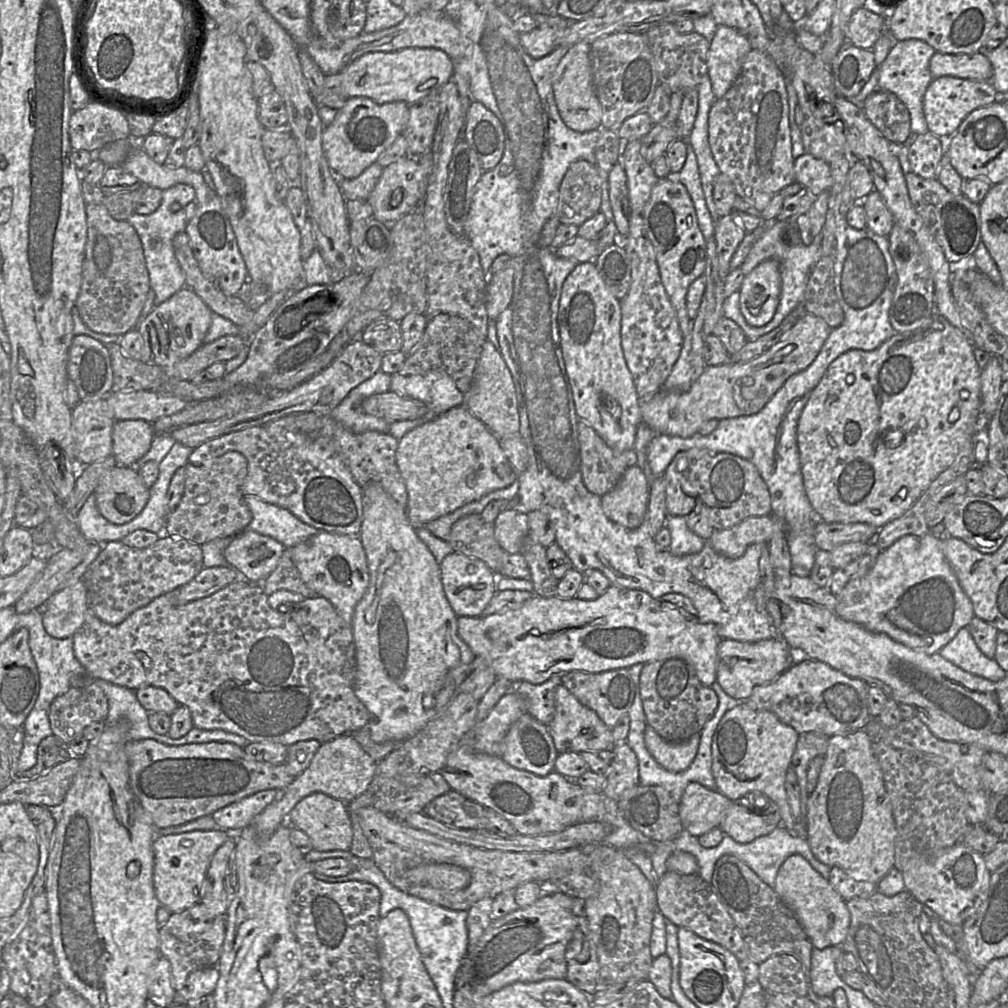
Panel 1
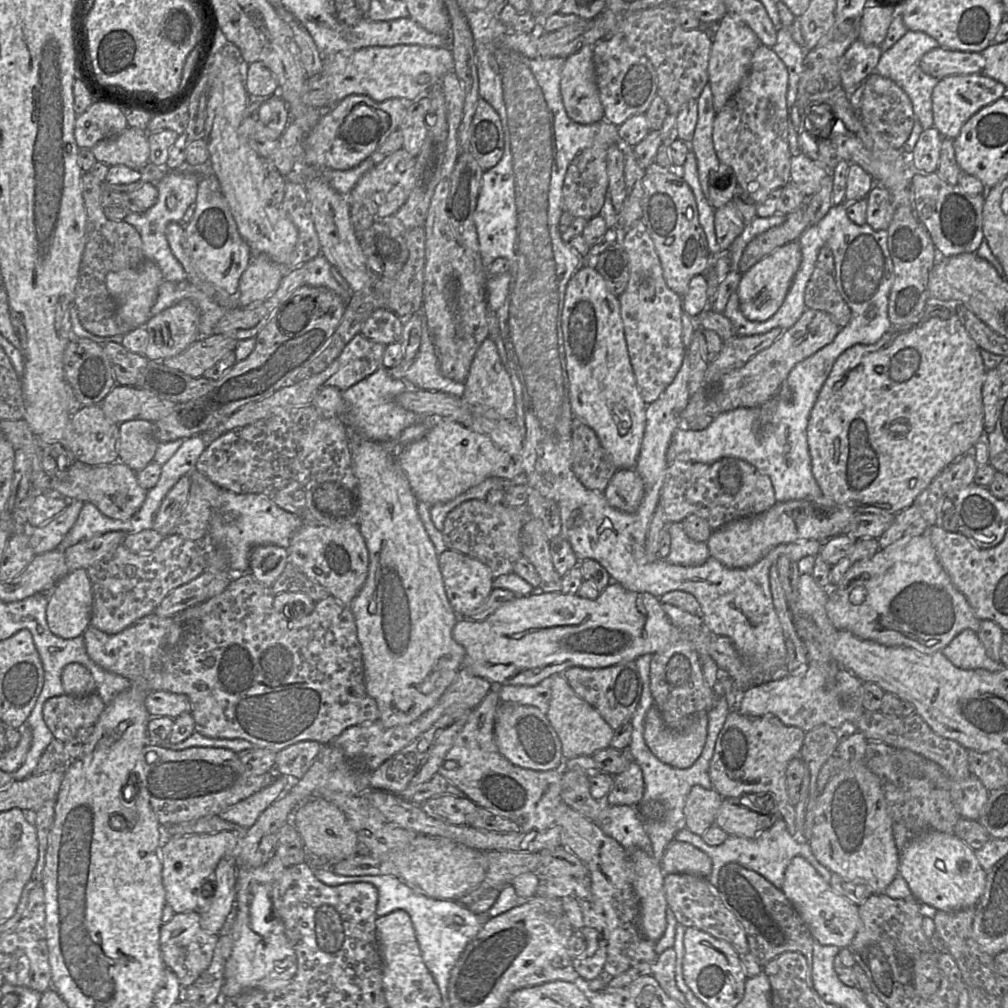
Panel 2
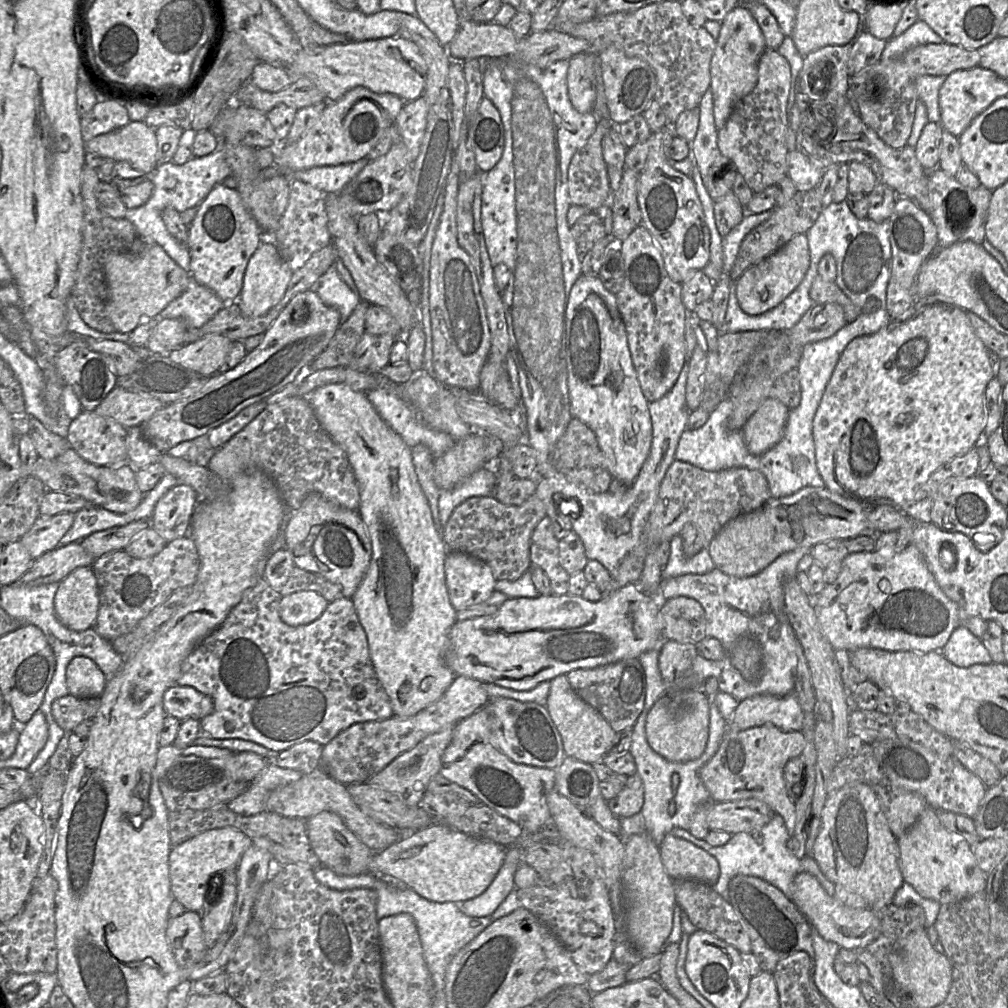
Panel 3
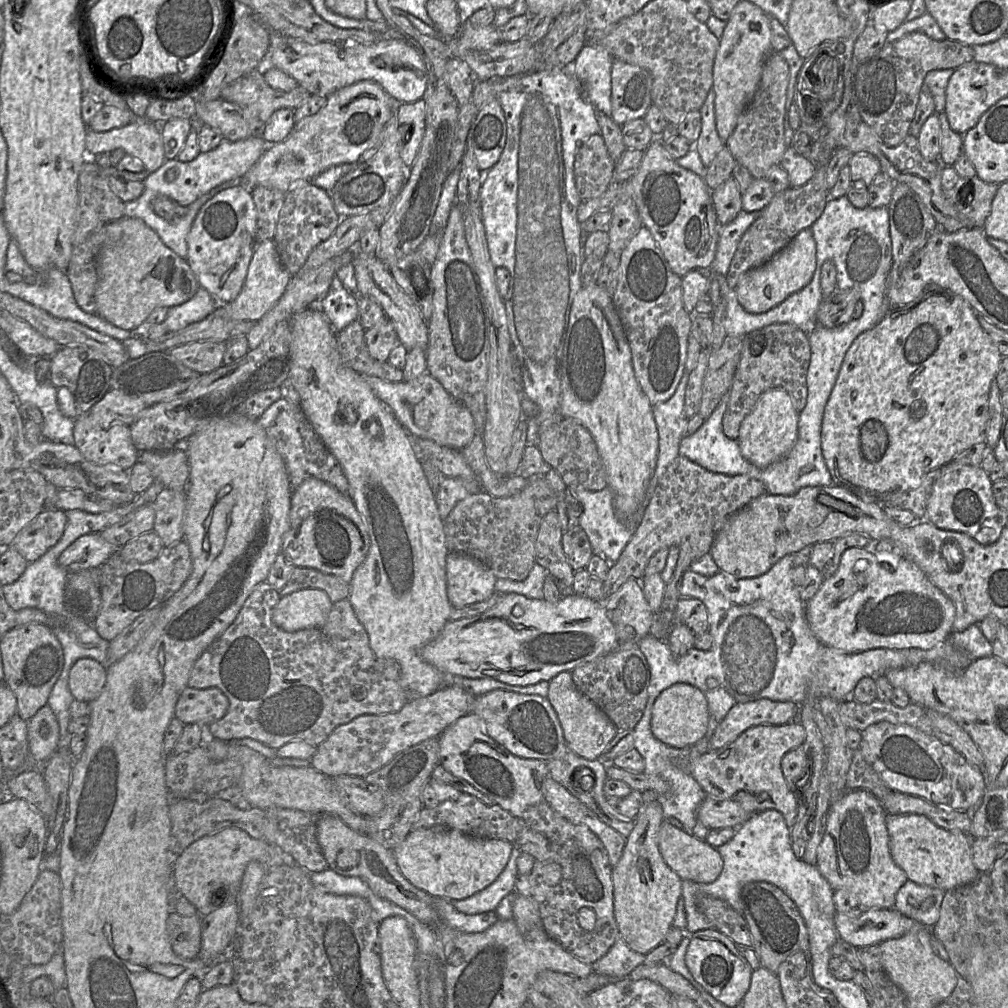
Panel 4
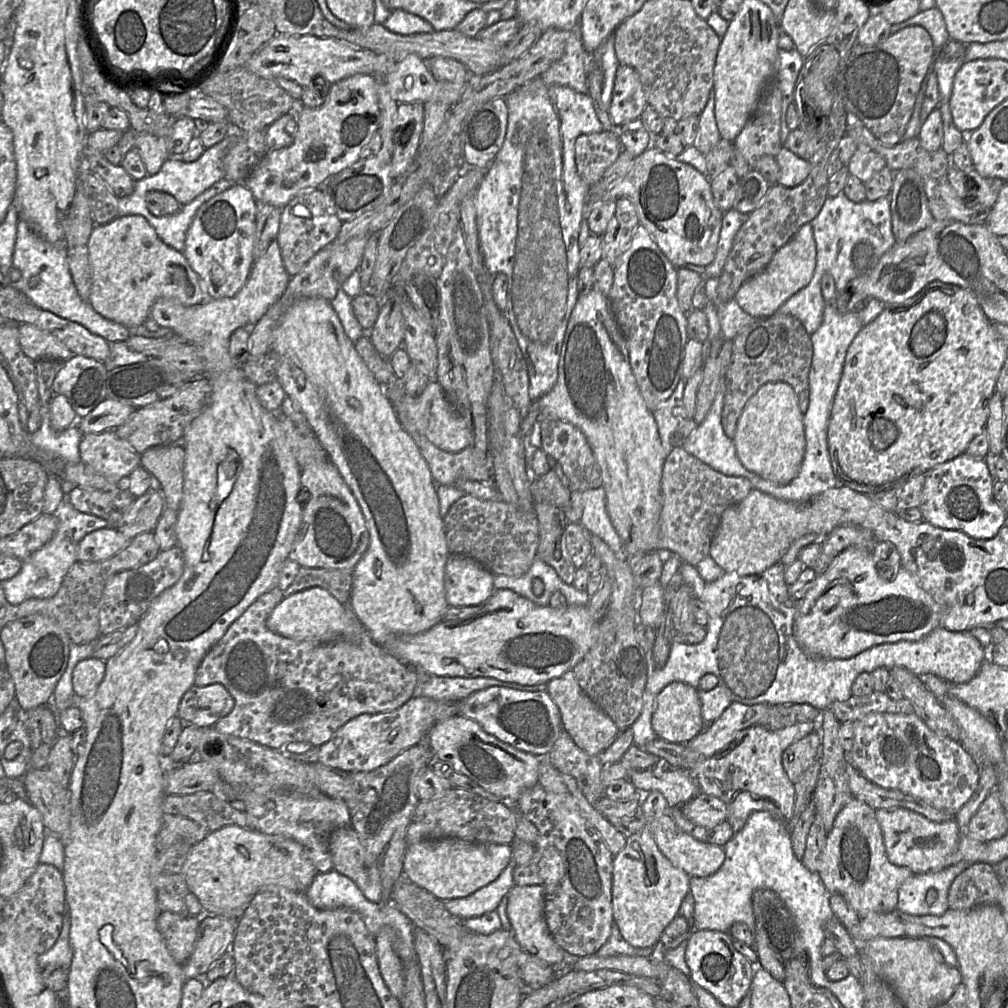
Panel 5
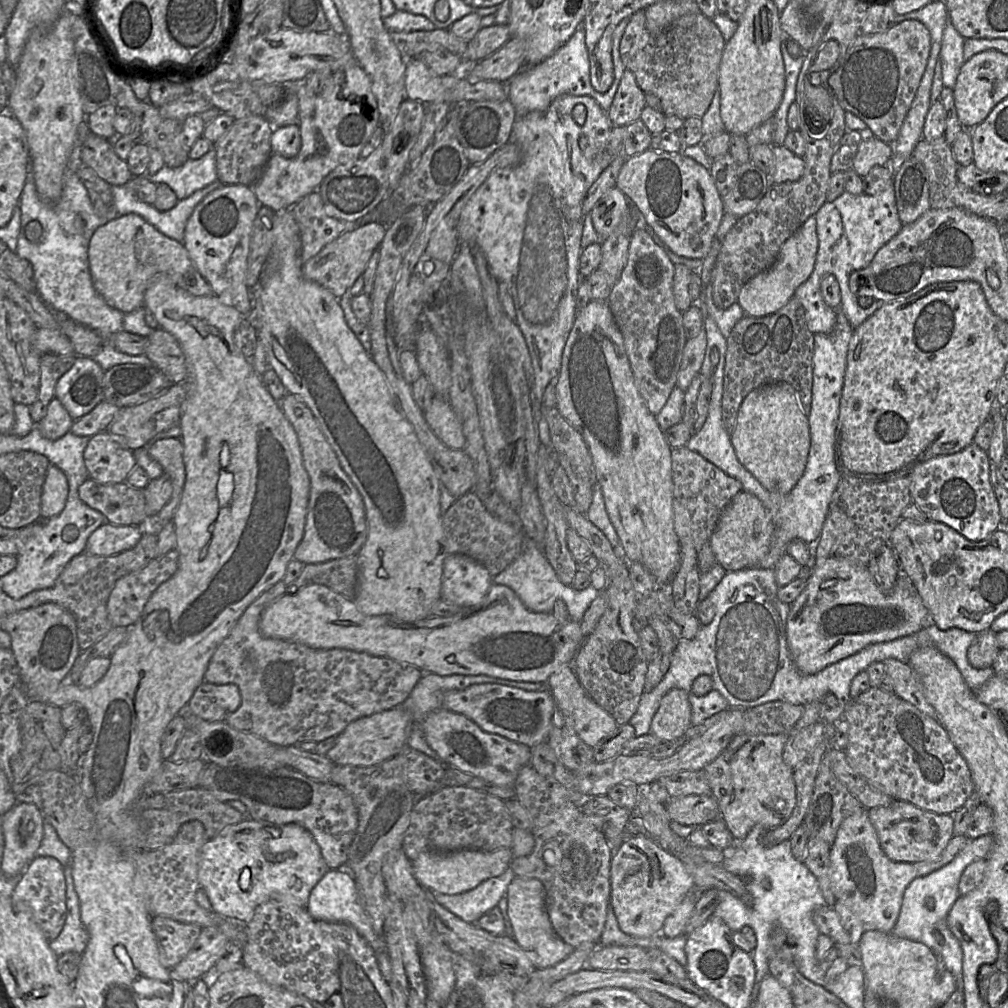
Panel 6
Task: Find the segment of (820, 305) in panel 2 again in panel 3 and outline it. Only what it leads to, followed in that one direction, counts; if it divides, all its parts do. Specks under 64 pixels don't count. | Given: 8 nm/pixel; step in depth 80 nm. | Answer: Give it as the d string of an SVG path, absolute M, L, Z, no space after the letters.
M819 274L810 288L813 304L837 303L843 310L847 323L852 323L860 314L860 309L840 290L835 282L825 281Z

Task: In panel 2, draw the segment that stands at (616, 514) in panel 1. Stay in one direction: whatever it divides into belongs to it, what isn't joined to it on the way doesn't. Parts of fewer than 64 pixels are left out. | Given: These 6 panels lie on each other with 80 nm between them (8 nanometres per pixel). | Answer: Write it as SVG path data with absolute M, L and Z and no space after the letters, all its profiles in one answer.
M635 468L619 469L605 492L609 505L625 513L638 510L644 497L644 484Z

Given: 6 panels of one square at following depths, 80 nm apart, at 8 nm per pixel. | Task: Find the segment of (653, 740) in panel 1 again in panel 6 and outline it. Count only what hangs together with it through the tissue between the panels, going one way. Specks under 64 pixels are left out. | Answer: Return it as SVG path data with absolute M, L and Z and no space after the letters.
M674 688L667 692L651 722L651 734L661 741L682 736L691 724L691 705L688 693Z

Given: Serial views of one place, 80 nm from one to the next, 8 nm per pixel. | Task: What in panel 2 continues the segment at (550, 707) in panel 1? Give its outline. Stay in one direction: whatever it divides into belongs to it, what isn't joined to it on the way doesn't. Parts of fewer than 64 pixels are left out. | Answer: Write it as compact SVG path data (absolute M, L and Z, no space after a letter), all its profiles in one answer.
M547 677L534 686L502 685L498 686L501 702L513 702L520 705L534 706L547 714L554 677Z

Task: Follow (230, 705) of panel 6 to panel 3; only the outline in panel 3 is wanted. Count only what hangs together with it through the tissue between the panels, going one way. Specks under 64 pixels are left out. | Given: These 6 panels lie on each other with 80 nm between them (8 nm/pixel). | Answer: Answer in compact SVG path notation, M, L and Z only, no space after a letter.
M175 685L165 691L163 707L167 716L180 721L188 718L200 721L213 712L214 703L211 697L193 687Z

